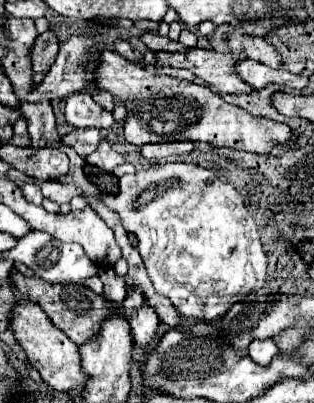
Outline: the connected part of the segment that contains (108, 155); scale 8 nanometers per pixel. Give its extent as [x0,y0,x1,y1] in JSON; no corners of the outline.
[85,142,125,172]

